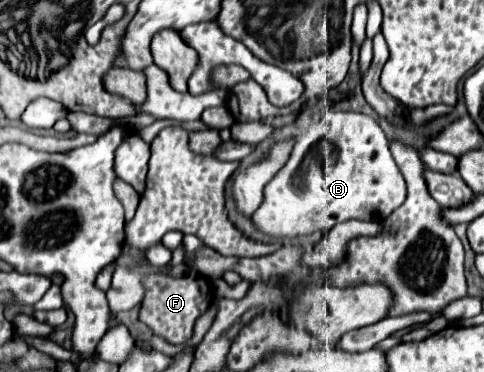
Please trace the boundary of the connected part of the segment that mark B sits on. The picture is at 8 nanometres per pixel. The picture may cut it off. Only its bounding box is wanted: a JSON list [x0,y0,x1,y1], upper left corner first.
[252,112,406,238]

